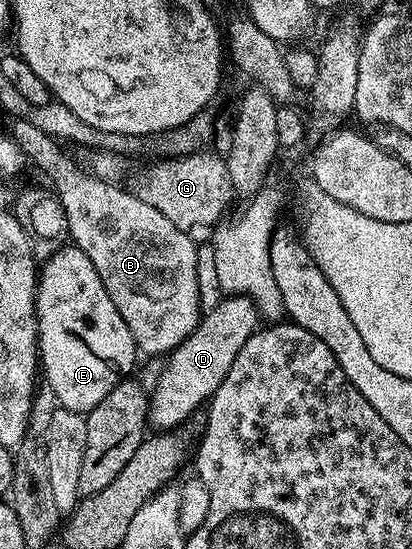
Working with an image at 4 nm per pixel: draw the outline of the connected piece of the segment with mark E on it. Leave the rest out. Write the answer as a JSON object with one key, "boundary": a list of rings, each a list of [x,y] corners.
{"boundary":[[[64,245],[41,264],[40,274],[36,279],[36,310],[38,313],[38,350],[40,352],[40,371],[46,374],[45,386],[52,389],[61,406],[69,411],[91,411],[123,377],[129,376],[134,367],[136,348],[134,338],[124,325],[124,317],[112,305],[112,297],[108,297],[108,289],[104,289],[104,281],[100,281],[100,273],[96,273],[96,265],[88,261],[88,257],[79,247]]]}

